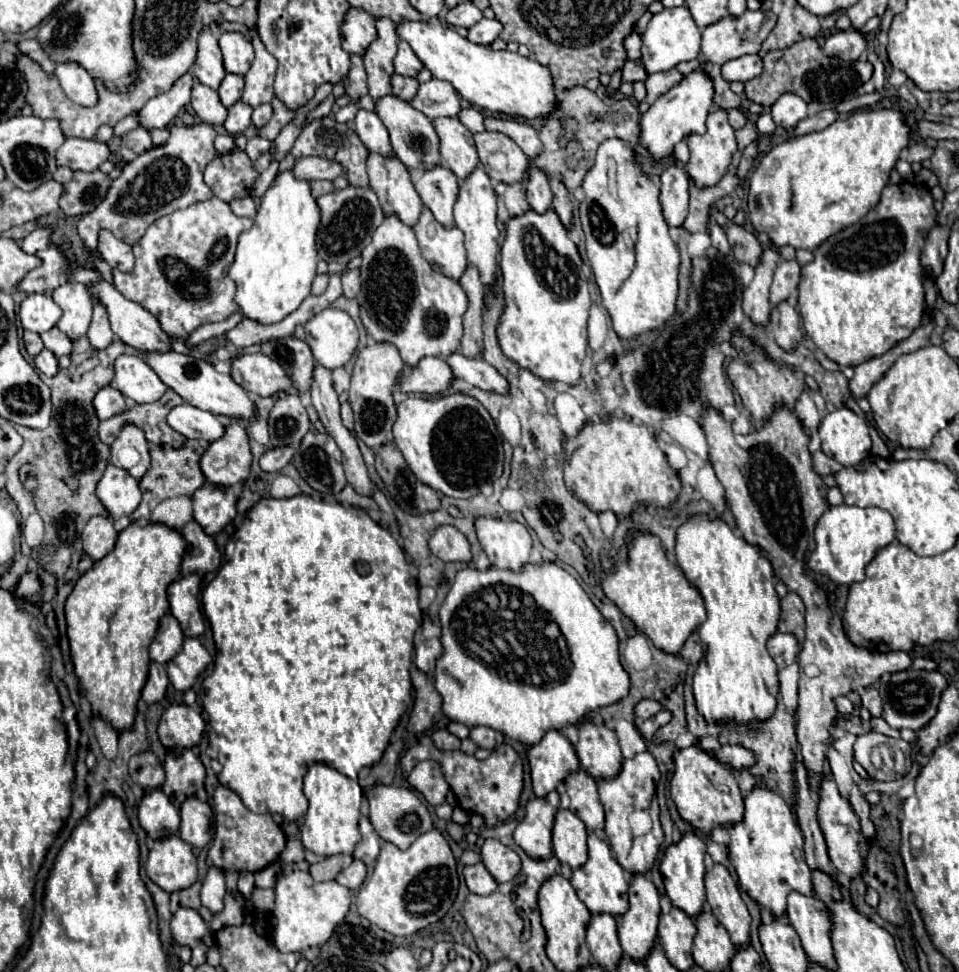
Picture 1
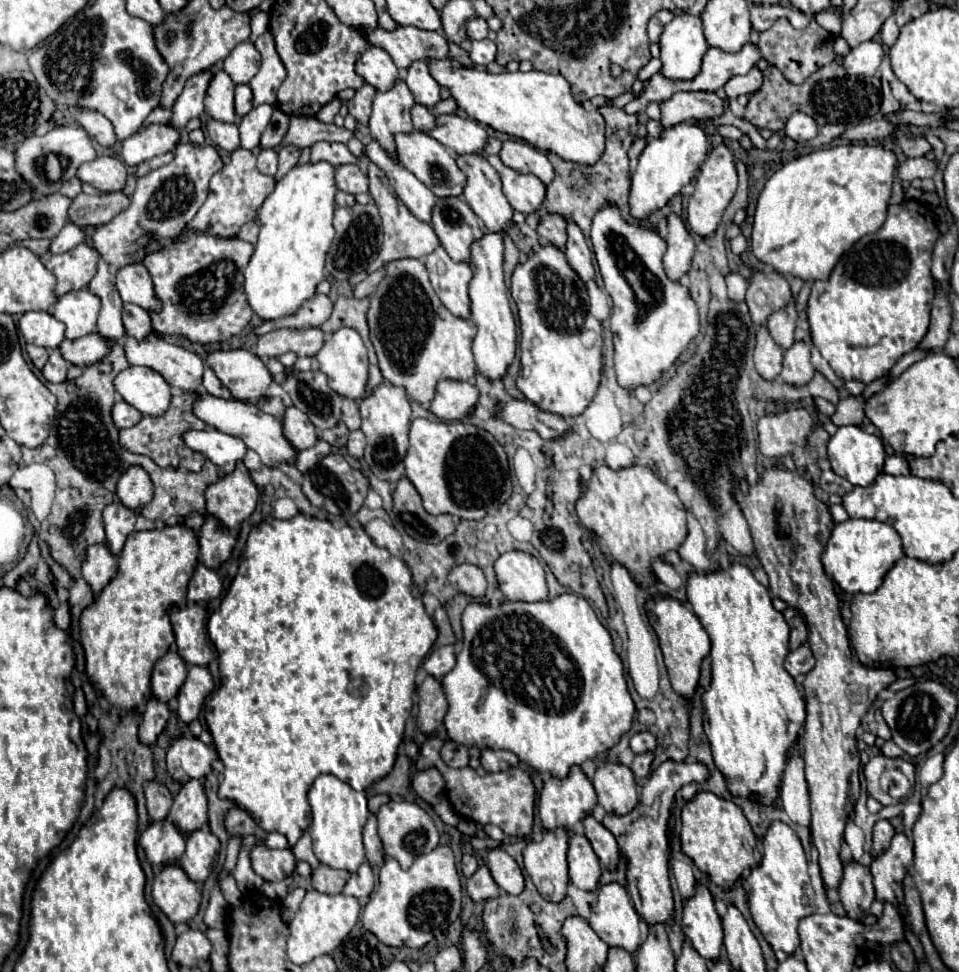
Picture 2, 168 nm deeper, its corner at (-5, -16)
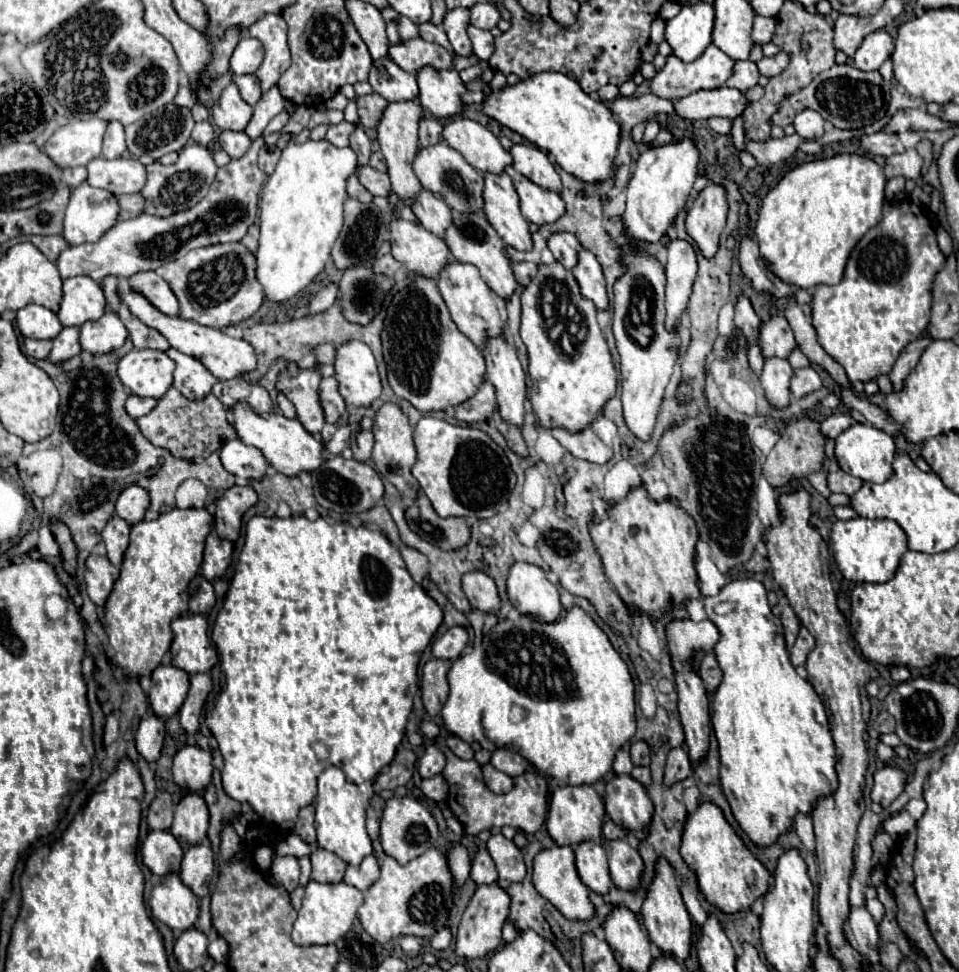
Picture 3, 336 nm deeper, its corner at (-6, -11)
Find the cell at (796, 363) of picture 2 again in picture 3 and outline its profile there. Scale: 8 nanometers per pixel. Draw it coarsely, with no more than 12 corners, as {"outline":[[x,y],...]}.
{"outline":[[813,367],[795,369],[791,377],[793,397],[803,397],[821,387]]}

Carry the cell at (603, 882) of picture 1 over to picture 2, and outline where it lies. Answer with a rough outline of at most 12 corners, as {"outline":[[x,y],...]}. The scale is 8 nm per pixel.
{"outline":[[598,888],[588,924],[610,946],[636,954],[640,916],[626,888]]}

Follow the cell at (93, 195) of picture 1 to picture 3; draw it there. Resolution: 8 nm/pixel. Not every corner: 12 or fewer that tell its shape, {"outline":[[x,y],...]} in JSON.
{"outline":[[141,193],[115,195],[117,219],[133,219],[143,213]]}

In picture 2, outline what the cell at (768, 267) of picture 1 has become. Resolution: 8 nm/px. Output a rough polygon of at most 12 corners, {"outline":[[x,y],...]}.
{"outline":[[764,326],[756,334],[754,364],[764,380],[782,372],[782,350]]}

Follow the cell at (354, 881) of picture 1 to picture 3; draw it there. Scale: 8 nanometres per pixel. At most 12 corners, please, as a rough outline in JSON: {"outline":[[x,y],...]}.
{"outline":[[367,855],[357,867],[349,865],[345,883],[361,891],[379,879],[375,855]]}

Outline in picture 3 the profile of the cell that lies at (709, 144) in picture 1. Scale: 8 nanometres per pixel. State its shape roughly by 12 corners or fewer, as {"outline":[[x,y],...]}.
{"outline":[[707,183],[685,219],[705,257],[715,255],[727,219],[727,191]]}

